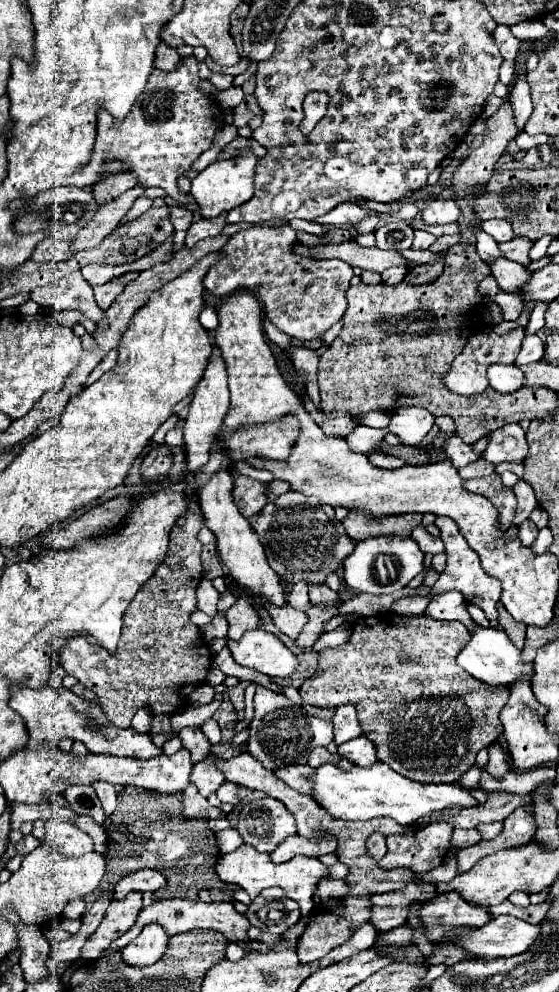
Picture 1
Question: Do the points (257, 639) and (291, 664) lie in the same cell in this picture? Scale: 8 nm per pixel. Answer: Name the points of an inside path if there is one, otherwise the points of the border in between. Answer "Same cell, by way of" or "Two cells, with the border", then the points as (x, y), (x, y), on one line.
Same cell, by way of (276, 652)

